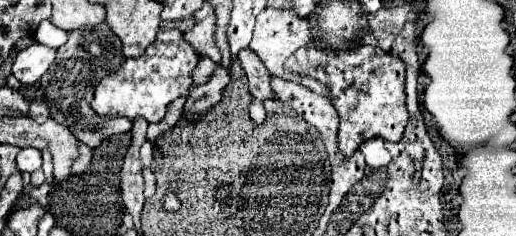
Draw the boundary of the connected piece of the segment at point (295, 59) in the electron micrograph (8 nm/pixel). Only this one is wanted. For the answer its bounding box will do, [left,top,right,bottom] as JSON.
[285,44,409,158]

